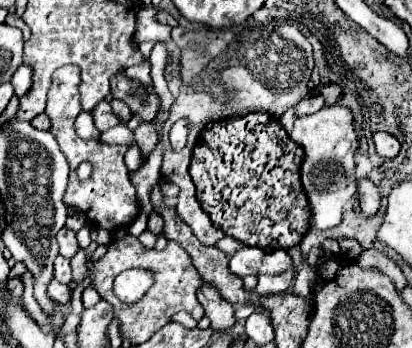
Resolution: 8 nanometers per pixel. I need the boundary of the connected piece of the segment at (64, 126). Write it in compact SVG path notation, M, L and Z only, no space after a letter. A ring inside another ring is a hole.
M78 65L60 67L54 73L52 87L48 91L48 105L46 105L46 115L50 117L50 123L52 123L50 131L54 133L62 153L66 155L66 159L70 163L70 181L68 181L66 193L64 193L64 205L78 209L80 213L88 215L88 219L92 219L98 227L104 227L108 231L126 227L140 213L136 189L130 181L130 171L124 165L124 155L126 155L128 147L108 145L102 141L82 141L76 135L74 121L76 121L78 113L82 111L78 87L80 87L80 67ZM80 161L90 161L94 165L94 173L86 181L78 181L78 177L74 175L74 167L78 167Z

